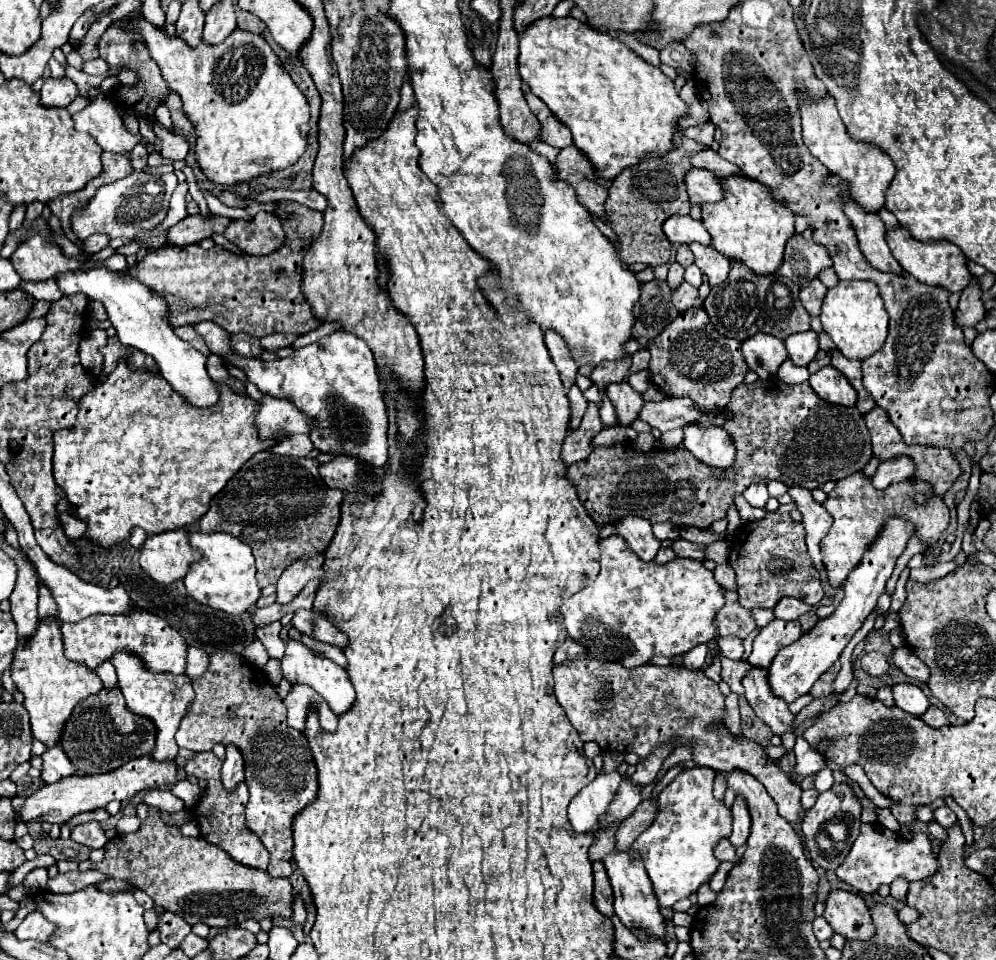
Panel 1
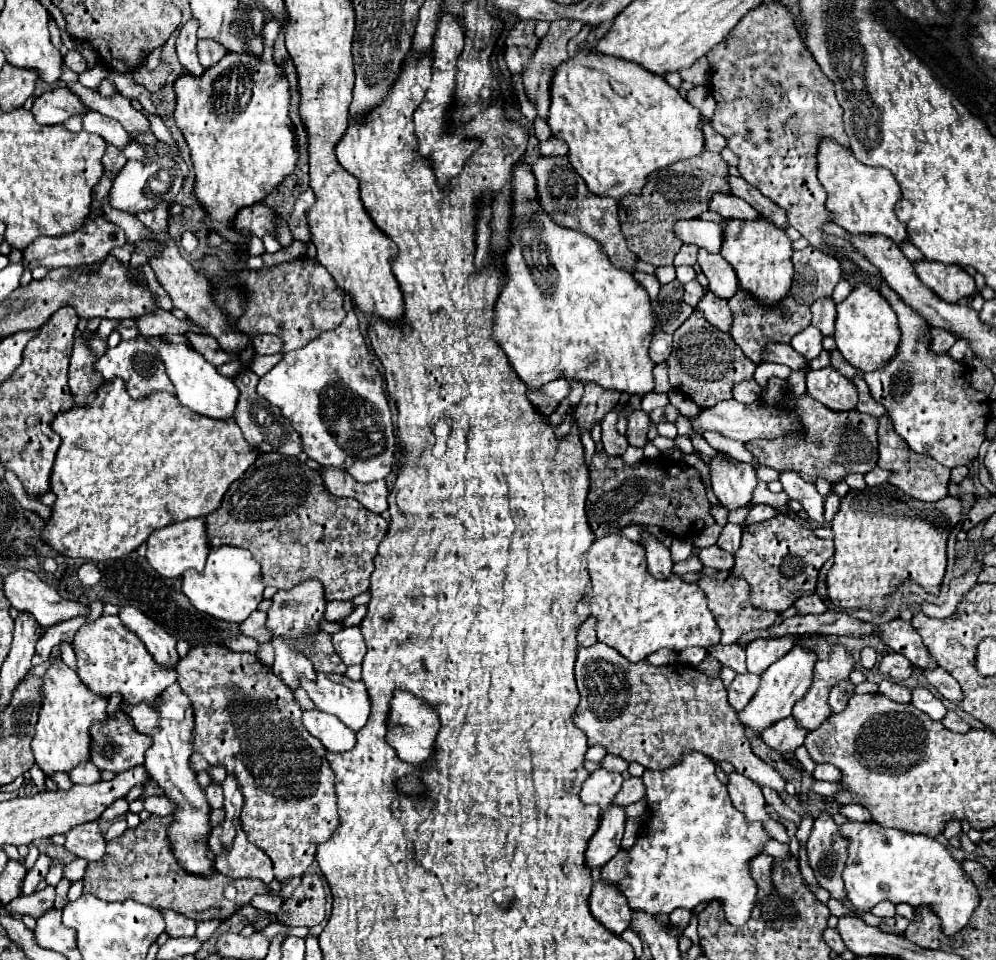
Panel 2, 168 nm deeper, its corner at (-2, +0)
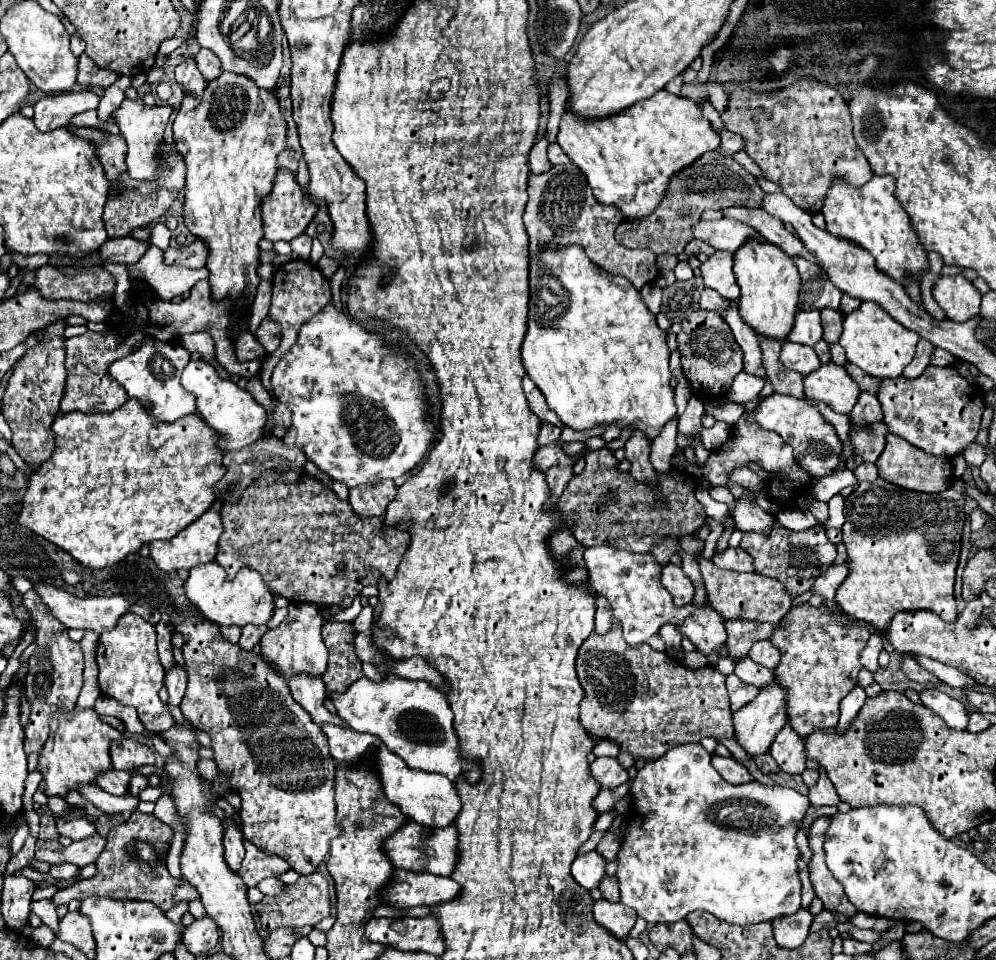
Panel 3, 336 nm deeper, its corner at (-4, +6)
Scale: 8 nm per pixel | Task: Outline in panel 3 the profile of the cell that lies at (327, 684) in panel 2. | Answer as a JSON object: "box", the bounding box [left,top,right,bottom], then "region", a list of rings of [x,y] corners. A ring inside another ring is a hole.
{"box":[332,675,482,785],"region":[[[388,675],[388,679],[374,683],[368,677],[352,683],[346,693],[332,697],[338,715],[348,721],[354,731],[376,735],[384,745],[400,755],[404,763],[412,769],[422,769],[430,773],[442,773],[450,781],[456,781],[460,775],[476,785],[482,777],[482,767],[478,761],[466,759],[460,751],[460,739],[454,731],[454,715],[440,693],[432,693],[424,681],[400,681],[398,677]]]}

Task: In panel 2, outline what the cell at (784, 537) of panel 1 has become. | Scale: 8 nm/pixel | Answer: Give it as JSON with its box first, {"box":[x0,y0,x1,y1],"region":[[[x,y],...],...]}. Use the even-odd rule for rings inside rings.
{"box":[732,513,834,611],"region":[[[780,513],[774,519],[752,523],[742,531],[742,545],[734,553],[732,573],[750,585],[750,601],[766,611],[784,611],[794,599],[816,591],[820,567],[834,555],[832,539],[820,539],[796,519]]]}

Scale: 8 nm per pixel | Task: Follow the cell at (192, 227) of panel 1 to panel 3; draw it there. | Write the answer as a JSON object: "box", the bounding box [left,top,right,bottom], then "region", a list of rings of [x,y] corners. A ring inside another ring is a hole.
{"box":[264,167,318,241],"region":[[[280,167],[274,177],[274,187],[270,195],[264,197],[264,237],[268,241],[292,241],[304,233],[316,211],[318,205],[304,195],[304,189],[294,179],[294,173]]]}

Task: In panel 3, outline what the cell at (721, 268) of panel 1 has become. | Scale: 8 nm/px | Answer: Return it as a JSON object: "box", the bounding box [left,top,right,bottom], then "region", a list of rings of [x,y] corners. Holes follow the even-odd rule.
{"box":[700,251,740,301],"region":[[[716,251],[708,261],[700,265],[700,271],[702,271],[704,285],[708,289],[714,289],[728,301],[738,299],[740,293],[738,293],[734,271],[732,271],[732,253]]]}

